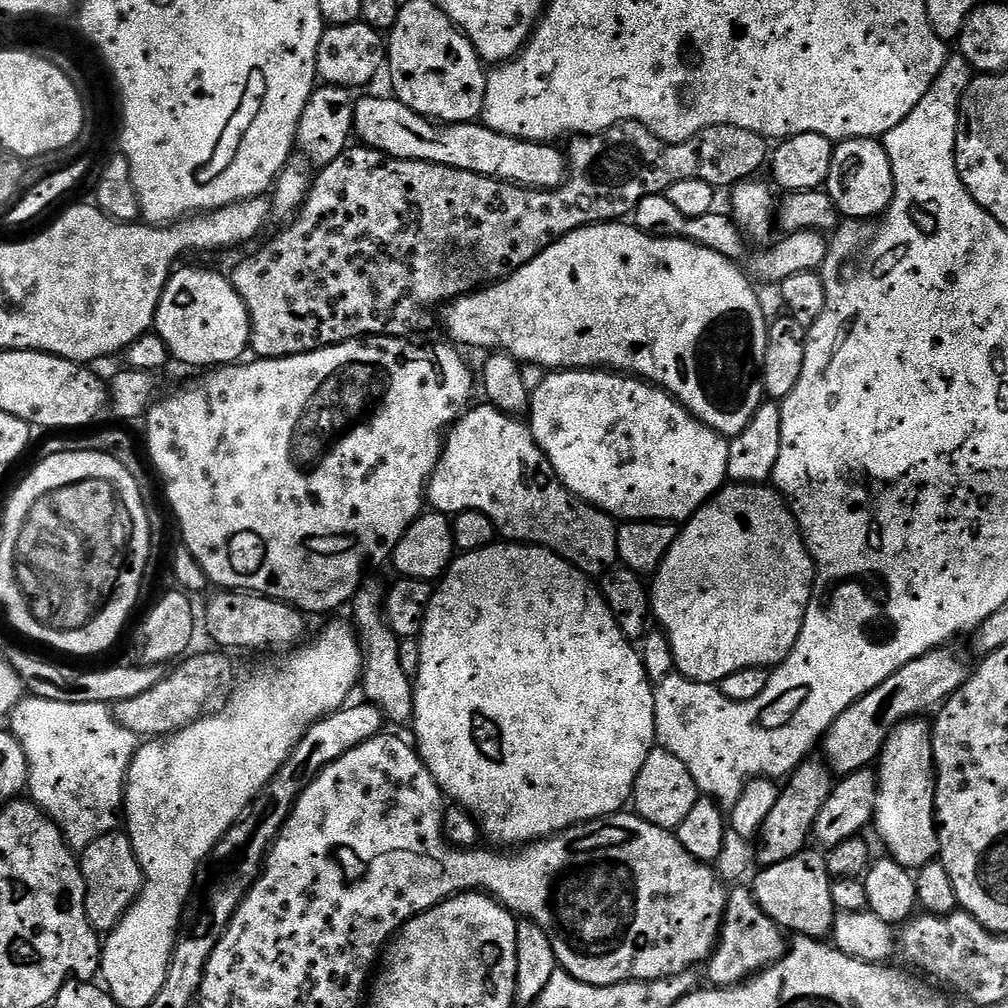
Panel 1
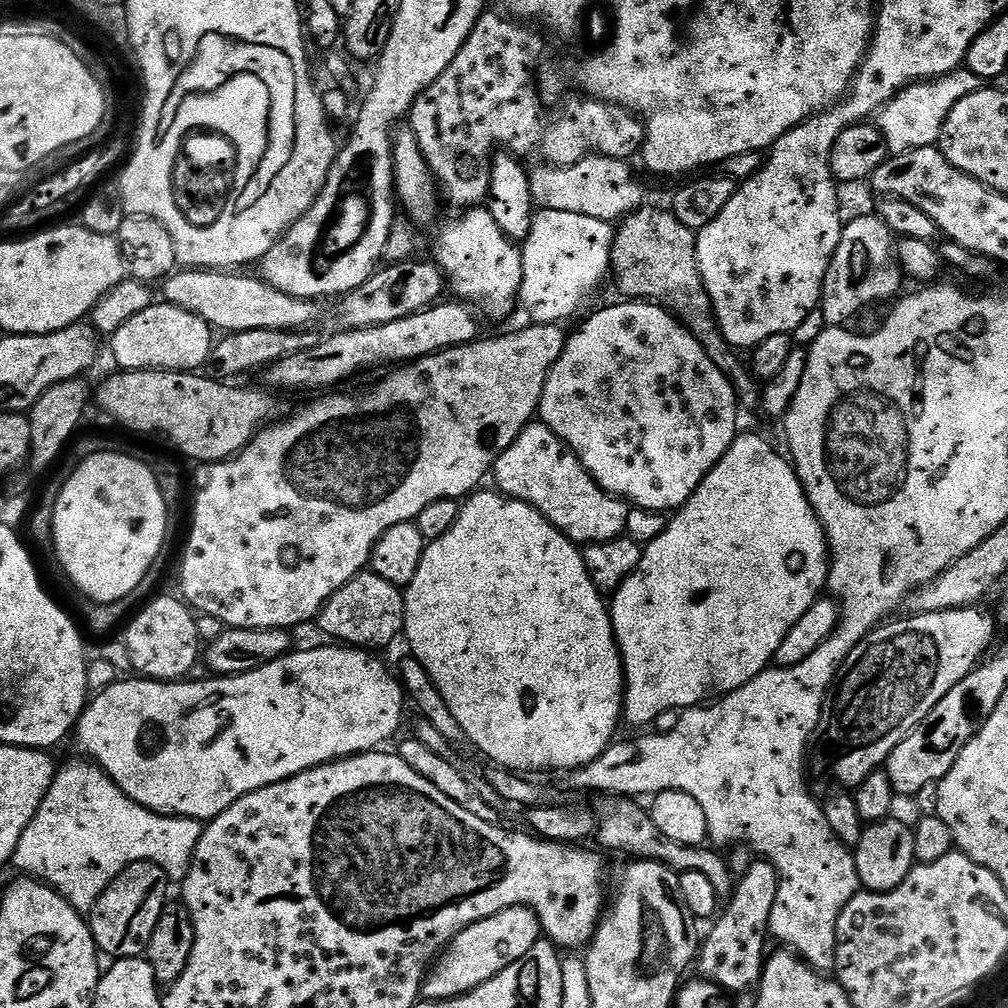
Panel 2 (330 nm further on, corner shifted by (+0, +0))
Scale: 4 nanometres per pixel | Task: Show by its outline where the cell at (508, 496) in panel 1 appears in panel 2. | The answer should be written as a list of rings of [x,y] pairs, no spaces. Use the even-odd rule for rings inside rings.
[[[542,422],[526,425],[516,441],[496,459],[495,476],[499,491],[538,510],[577,546],[610,542],[628,531],[628,501],[603,492],[579,458]]]

